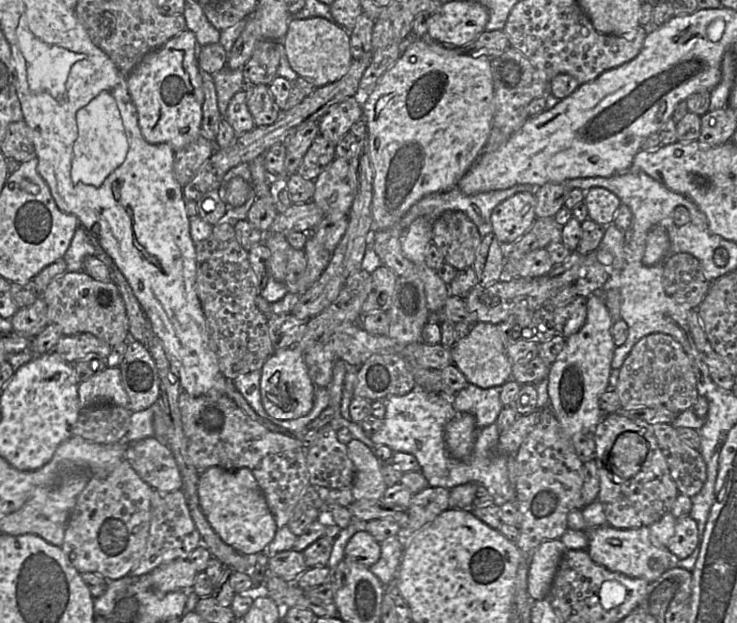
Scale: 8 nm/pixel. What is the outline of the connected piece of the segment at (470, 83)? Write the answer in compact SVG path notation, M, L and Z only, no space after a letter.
M413 39L395 64L379 78L362 104L373 168L374 250L382 264L398 277L416 272L415 265L402 252L399 221L423 197L456 187L483 153L492 127L493 96L491 58L472 57L462 49L449 48L435 41Z

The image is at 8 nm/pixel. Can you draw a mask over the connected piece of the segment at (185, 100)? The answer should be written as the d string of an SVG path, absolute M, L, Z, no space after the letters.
M188 29L146 54L127 77L138 125L150 144L166 143L176 152L201 135L204 92L198 64L199 45Z

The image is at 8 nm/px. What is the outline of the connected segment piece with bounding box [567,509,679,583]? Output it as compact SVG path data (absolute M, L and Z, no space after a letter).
M573 509L567 515L568 528L586 531L589 544L586 549L596 564L632 578L641 578L649 583L657 580L665 571L677 567L677 560L667 547L655 546L651 543L649 527L634 529L617 529L608 524L589 528L581 509Z

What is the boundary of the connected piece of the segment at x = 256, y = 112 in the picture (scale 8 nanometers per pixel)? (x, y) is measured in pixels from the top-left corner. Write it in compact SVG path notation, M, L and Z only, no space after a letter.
M246 85L246 104L255 126L269 126L280 115L280 110L274 104L269 85Z

